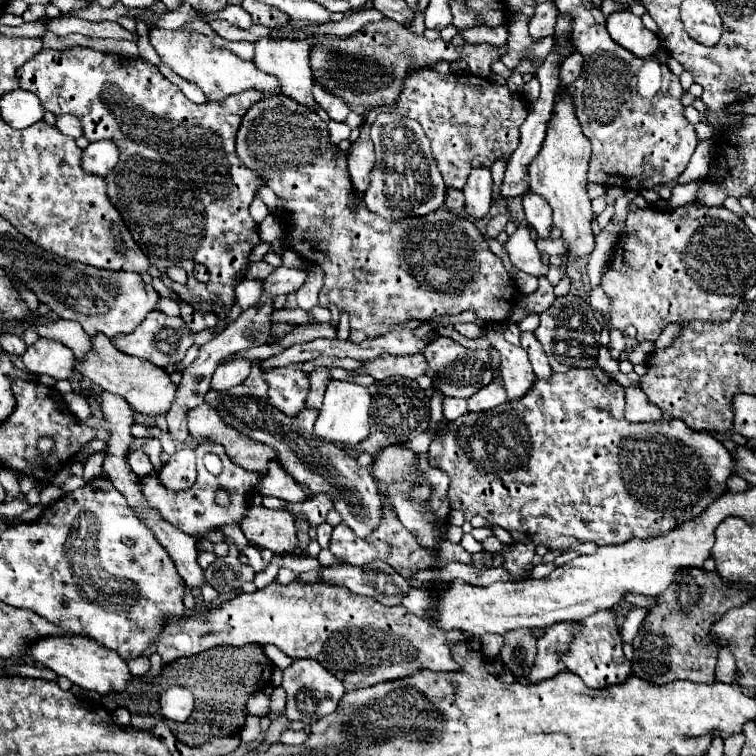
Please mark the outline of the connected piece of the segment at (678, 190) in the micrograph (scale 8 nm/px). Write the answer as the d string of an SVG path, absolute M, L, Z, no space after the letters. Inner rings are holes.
M699 180L697 182L691 182L687 186L673 186L671 198L669 200L659 200L659 206L661 208L677 208L677 206L683 206L683 204L693 202L695 192L697 192L697 186L699 186Z

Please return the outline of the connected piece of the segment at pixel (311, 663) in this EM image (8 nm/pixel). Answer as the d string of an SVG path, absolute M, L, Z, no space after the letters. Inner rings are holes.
M293 660L291 668L287 668L283 672L283 684L281 684L287 692L287 718L289 720L299 720L303 724L311 724L317 718L323 718L327 714L331 714L337 708L339 698L345 694L343 684L329 674L329 670L325 670L319 662L315 660Z

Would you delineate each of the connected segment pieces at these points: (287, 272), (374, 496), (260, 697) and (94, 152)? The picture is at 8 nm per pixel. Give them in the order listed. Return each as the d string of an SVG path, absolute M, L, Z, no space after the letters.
M275 268L273 274L269 274L263 280L263 292L279 296L279 294L291 294L301 288L301 284L307 280L307 272L299 268Z
M257 366L241 384L241 394L237 394L237 390L229 390L225 394L217 394L211 390L205 396L205 402L211 404L235 430L273 446L279 452L283 468L311 492L327 494L333 500L333 508L343 516L343 522L359 538L365 538L367 534L371 534L371 530L375 530L375 526L379 526L383 504L375 480L371 478L367 468L361 468L357 460L341 452L339 446L331 446L329 442L319 442L319 438L315 438L313 424L319 412L317 408L305 406L299 418L287 418L287 414L275 410L275 406L267 402L267 382L263 382Z
M263 690L255 692L249 698L247 710L249 710L249 714L255 714L255 716L265 716L267 714L267 710L269 710L269 698L263 694Z
M99 140L89 144L83 150L83 158L81 158L81 166L83 170L87 170L89 174L99 174L101 178L105 178L111 168L117 164L119 160L119 150L113 142L107 140Z

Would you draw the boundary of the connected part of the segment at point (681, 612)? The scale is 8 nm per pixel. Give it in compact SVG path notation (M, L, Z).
M703 568L679 570L675 576L675 582L657 596L657 604L649 610L639 634L633 638L633 676L651 684L669 684L675 680L713 684L719 646L711 640L709 630L727 610L747 604L753 592L747 586L729 588L715 572Z

